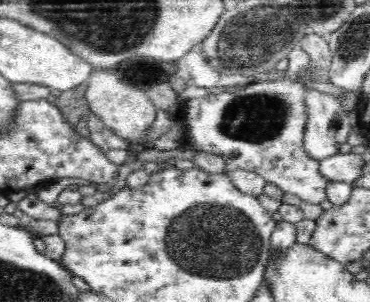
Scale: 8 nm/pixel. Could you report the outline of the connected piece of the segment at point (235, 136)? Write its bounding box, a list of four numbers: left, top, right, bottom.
[176,47,331,204]

